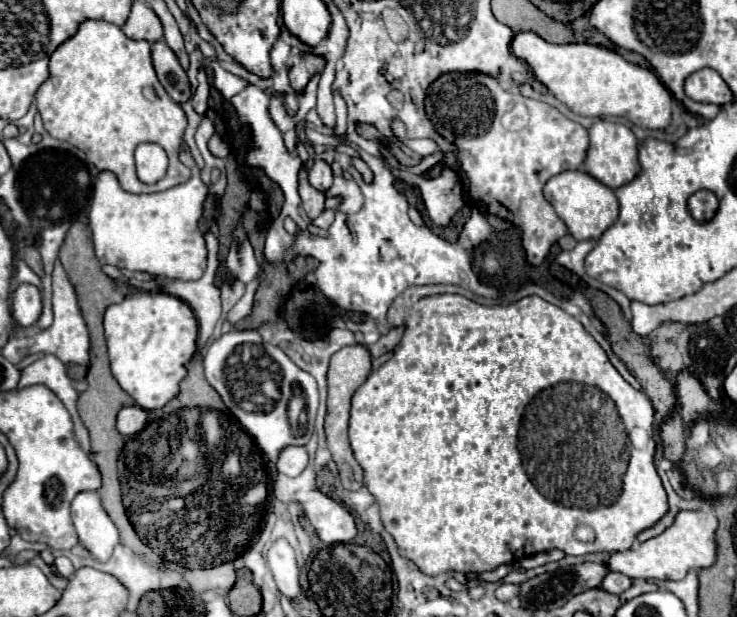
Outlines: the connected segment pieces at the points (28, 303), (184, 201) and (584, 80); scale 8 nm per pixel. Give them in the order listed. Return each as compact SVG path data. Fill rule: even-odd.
M19 285L13 293L11 311L13 319L23 327L37 323L43 313L43 291L35 285Z
M189 151L181 153L181 163L191 169L191 179L183 185L151 195L127 193L121 189L115 175L109 175L109 171L99 173L87 211L99 263L185 281L197 279L205 271L207 249L203 233L199 231L199 219L209 189L201 181L199 167ZM183 225L191 225L193 229L187 229L187 233Z
M533 33L515 35L511 49L519 59L523 59L531 65L535 79L541 81L549 89L549 93L555 95L557 101L567 105L577 115L583 115L583 117L625 117L643 129L665 129L671 123L671 103L673 103L671 93L663 87L663 83L657 79L657 75L653 71L625 61L615 51L609 51L605 47L589 43L547 43L539 35L533 35Z

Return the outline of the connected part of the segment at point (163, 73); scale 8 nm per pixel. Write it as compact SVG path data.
M157 41L153 45L153 65L161 85L175 103L185 103L191 99L189 77L165 41Z

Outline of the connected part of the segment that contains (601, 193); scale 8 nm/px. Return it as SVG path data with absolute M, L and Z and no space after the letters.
M565 171L551 177L543 187L543 195L553 205L557 215L563 219L569 235L575 241L599 239L605 233L605 229L615 223L619 215L619 203L615 193L591 175L587 175L585 171Z

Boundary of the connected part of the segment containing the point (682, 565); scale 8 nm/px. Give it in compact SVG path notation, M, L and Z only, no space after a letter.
M711 507L697 509L697 511L679 511L673 525L667 527L661 535L651 537L637 547L631 547L623 553L613 553L605 565L609 571L619 571L631 579L683 579L689 569L703 569L715 563L715 529L717 517Z

